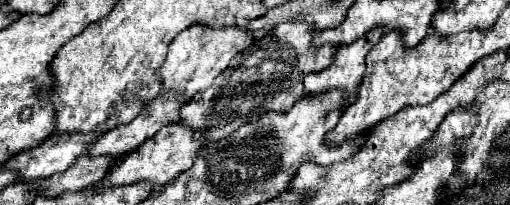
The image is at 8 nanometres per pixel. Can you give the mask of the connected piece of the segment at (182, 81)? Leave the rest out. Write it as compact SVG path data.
M194 23L192 27L182 31L170 43L168 59L164 61L164 65L158 71L158 75L162 77L162 93L166 93L168 89L174 89L174 91L186 95L188 99L194 97L198 91L208 87L208 83L212 83L240 51L244 51L248 45L252 45L252 41L254 41L254 33L248 29L242 29L242 27L212 29L212 27Z

